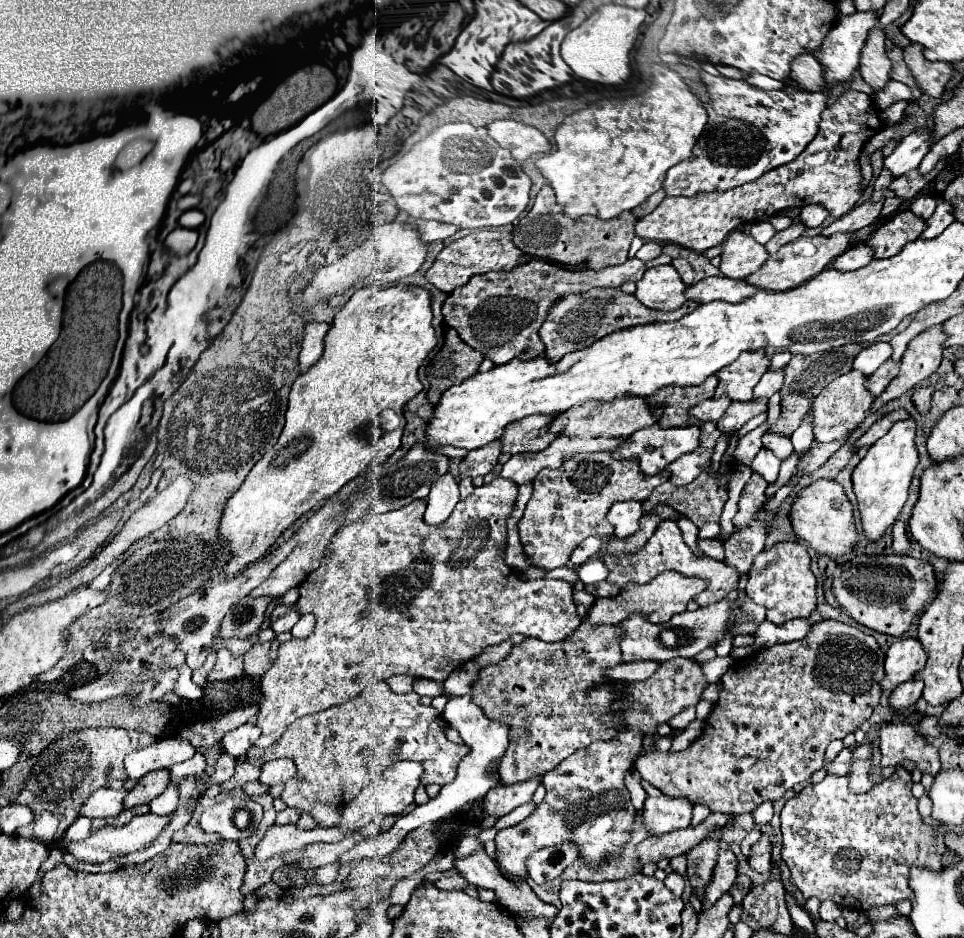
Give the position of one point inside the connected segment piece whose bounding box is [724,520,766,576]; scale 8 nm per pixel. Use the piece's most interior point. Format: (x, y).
(741, 548)

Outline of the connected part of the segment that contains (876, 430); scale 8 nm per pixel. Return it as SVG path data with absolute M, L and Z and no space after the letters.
M894 410L894 412L890 412L890 414L886 414L882 420L878 420L858 442L856 442L856 448L862 448L862 446L868 446L868 444L874 444L878 438L882 438L890 428L892 428L892 424L894 422L898 422L898 420L904 420L904 418L908 418L908 412L904 410L904 416L902 416L902 410Z

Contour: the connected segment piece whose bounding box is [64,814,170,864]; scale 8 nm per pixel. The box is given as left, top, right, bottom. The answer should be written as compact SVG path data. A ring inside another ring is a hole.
M144 814L144 816L136 816L132 818L130 824L126 826L104 826L100 830L92 830L88 834L88 838L84 840L78 840L78 842L64 842L64 852L72 854L78 862L90 862L90 864L98 864L98 862L106 862L110 858L116 858L116 856L124 856L124 854L130 854L130 852L136 852L136 850L142 850L146 848L160 832L162 828L170 822L170 816L156 816L156 814Z

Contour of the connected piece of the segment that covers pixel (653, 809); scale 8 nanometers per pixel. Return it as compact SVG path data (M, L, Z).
M646 796L642 808L642 824L650 836L662 836L678 828L688 828L692 822L692 808L694 804L684 796Z

